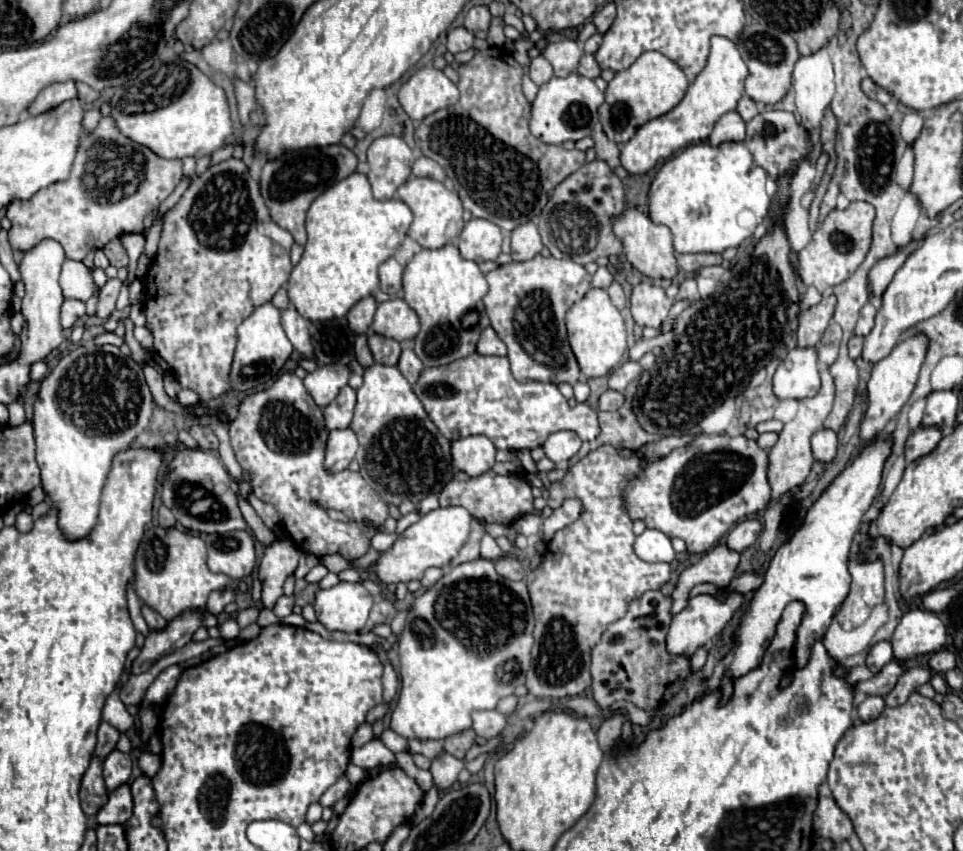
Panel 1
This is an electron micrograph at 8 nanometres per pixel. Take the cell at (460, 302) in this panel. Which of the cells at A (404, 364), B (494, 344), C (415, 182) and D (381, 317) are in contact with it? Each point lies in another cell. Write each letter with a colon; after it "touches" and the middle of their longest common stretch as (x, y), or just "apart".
A: touches (417, 355)
B: touches (479, 337)
C: touches (443, 245)
D: touches (415, 313)

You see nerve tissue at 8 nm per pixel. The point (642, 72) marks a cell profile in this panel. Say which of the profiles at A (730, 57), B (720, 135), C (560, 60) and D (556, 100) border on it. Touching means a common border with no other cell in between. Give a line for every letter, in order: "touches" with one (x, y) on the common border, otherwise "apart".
A: touches (658, 115)
B: apart
C: apart
D: touches (599, 106)

